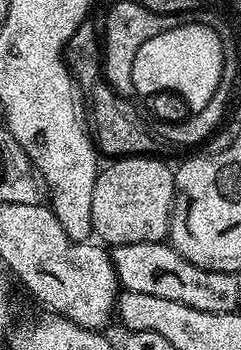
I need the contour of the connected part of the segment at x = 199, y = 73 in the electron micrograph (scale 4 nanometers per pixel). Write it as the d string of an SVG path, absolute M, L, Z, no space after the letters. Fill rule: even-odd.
M194 24L162 30L162 34L154 34L150 42L145 42L134 57L132 87L144 96L152 96L155 92L177 92L188 103L189 113L198 112L218 89L223 60L223 42L210 26Z

